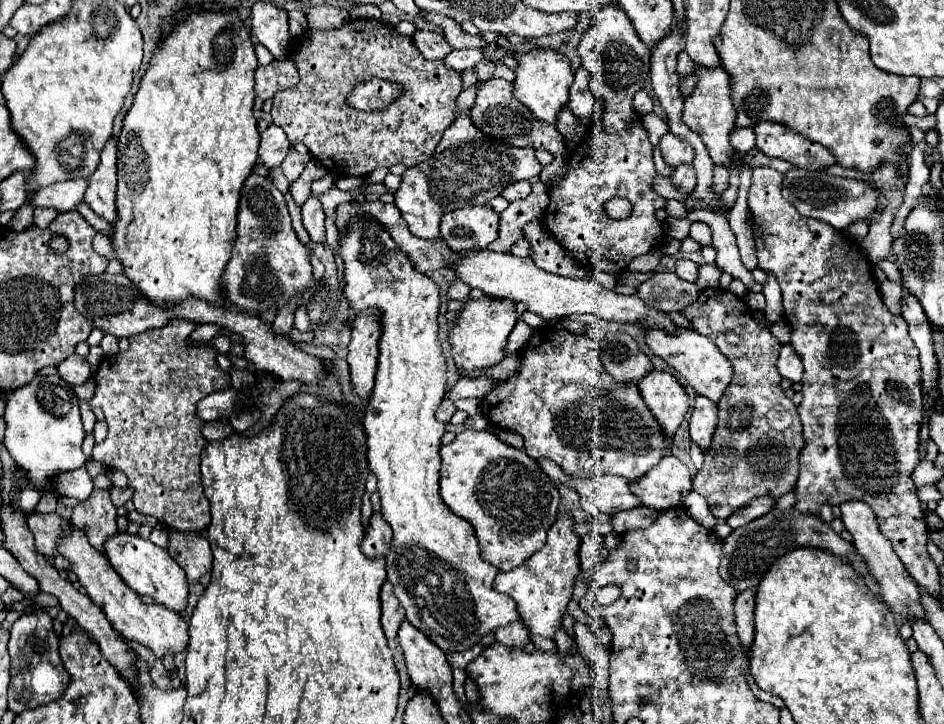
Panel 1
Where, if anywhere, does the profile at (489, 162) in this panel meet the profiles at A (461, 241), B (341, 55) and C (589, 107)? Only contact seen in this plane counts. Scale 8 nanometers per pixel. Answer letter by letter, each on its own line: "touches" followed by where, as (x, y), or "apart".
A: touches (455, 209)
B: touches (435, 147)
C: apart

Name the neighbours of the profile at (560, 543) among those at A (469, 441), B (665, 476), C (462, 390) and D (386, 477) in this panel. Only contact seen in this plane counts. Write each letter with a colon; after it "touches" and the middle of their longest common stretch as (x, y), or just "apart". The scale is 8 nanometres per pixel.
A: touches (536, 550)
B: apart
C: apart
D: touches (505, 594)

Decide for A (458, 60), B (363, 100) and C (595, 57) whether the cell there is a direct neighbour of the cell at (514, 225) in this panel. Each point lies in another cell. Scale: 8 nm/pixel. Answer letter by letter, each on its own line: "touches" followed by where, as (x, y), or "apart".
A: apart
B: apart
C: touches (547, 204)

